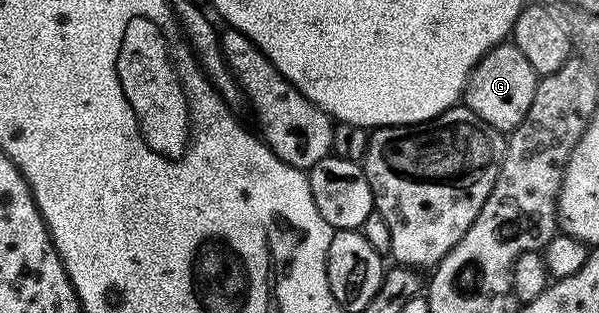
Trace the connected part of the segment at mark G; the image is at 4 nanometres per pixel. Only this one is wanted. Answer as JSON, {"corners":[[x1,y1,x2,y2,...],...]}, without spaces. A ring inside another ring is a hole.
{"corners":[[504,41,499,46,493,46,474,66,464,91,465,105,476,112,484,124,509,132,528,116,528,104,532,104,532,96,536,96,539,77,532,64,528,64,524,52,520,52,513,41]]}

